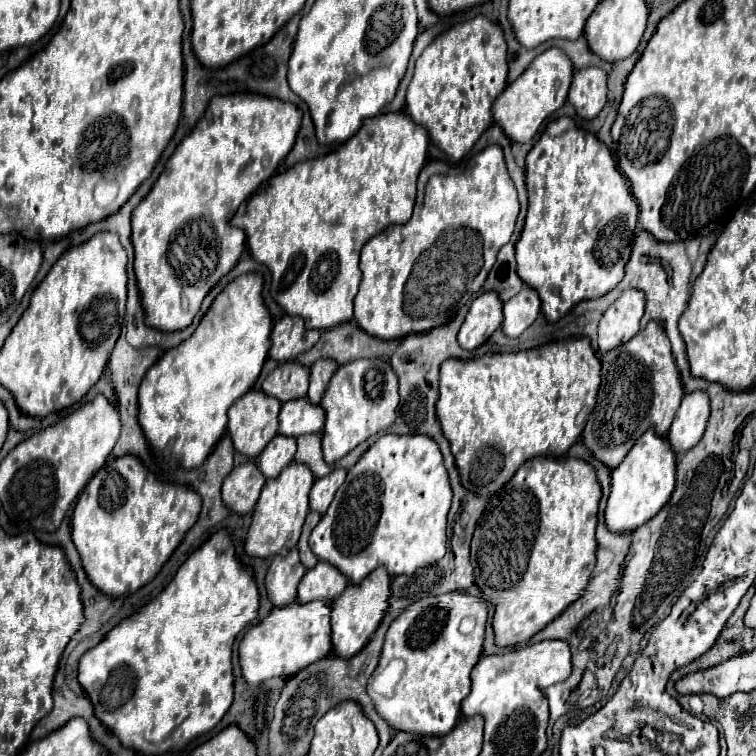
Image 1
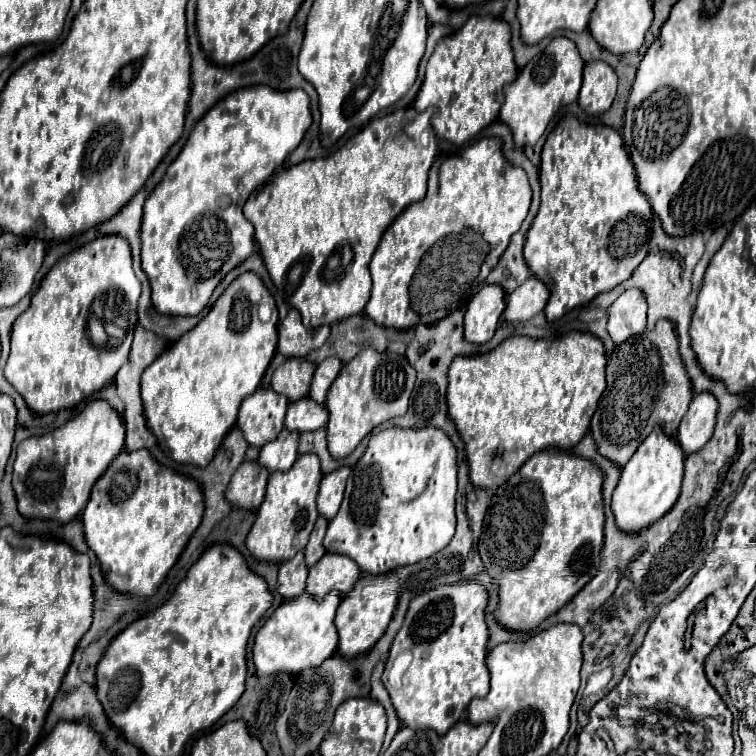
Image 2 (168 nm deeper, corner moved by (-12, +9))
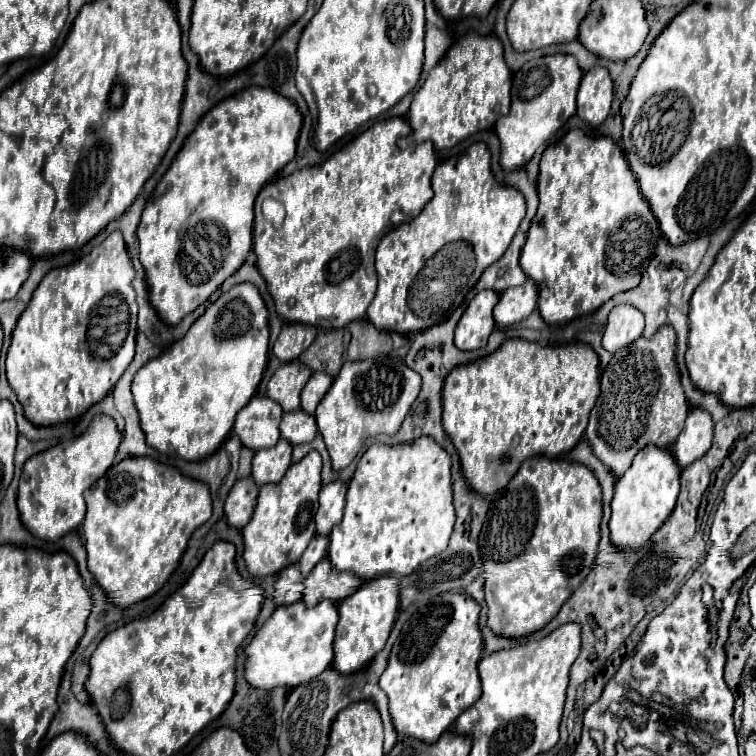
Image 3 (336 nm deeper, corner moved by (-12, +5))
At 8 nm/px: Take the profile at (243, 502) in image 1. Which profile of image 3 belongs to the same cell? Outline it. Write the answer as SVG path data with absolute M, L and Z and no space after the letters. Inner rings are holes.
M252 477L234 483L224 503L224 515L230 527L242 529L250 521L256 505L256 495L258 495L258 485L254 483Z

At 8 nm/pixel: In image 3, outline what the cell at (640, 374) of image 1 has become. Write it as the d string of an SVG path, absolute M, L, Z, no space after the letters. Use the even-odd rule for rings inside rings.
M662 325L650 339L640 337L614 353L602 371L600 397L590 413L586 439L614 477L622 477L634 455L648 443L662 449L670 447L684 427L690 405L682 391L674 355L676 331L670 325Z

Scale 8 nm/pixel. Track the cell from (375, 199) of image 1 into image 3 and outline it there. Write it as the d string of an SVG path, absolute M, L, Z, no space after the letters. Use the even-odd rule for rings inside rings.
M394 117L378 121L326 163L306 167L288 177L276 179L260 191L254 207L254 253L258 257L256 265L268 283L276 311L284 321L304 323L316 329L336 329L366 317L366 309L378 287L374 253L380 239L394 227L420 215L424 205L434 195L430 185L430 177L436 167L434 147L426 141L400 149L398 141L406 135L410 135L410 125L406 119ZM266 197L274 197L286 207L286 219L280 229L274 229L272 223L262 215L260 207Z

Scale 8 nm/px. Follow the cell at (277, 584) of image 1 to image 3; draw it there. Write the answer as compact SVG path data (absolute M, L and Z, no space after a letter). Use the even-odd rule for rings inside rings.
M290 565L280 571L274 583L274 603L276 605L292 605L302 599L304 577L298 565Z

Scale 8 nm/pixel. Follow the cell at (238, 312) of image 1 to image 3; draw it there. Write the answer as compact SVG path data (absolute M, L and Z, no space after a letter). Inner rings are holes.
M242 283L242 285L234 285L228 293L222 293L208 309L206 313L190 327L190 331L176 343L172 343L162 355L158 355L156 359L148 361L144 367L140 367L140 371L134 375L132 379L132 395L134 395L134 403L136 403L136 409L140 413L140 427L142 431L146 433L146 441L150 447L158 449L158 451L164 451L165 454L178 454L180 457L184 457L186 461L198 461L198 459L204 459L208 455L212 455L220 443L224 443L224 439L230 435L232 431L232 425L234 425L234 417L236 413L252 399L252 395L256 393L256 387L262 379L262 373L264 373L264 367L266 367L266 361L268 361L268 339L270 339L270 333L268 333L268 311L266 311L266 305L258 293L258 289L252 285L252 283Z

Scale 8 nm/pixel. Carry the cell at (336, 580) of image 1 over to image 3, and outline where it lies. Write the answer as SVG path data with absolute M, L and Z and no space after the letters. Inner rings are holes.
M324 557L312 573L304 579L304 597L302 601L306 607L318 605L322 599L330 599L334 603L344 601L348 595L352 595L362 585L362 579L352 575L350 571L336 573L332 571L332 565L328 563L328 557Z

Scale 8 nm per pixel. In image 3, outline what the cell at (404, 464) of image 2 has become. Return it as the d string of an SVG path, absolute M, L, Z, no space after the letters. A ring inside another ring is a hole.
M432 437L394 447L374 443L360 457L358 469L348 483L344 519L330 533L328 557L336 571L352 571L360 579L374 579L384 573L410 575L420 563L448 547L454 519L450 455Z

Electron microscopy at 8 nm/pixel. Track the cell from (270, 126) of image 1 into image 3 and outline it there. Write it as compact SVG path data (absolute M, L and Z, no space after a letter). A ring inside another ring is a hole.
M248 87L212 107L186 137L170 169L148 199L136 231L140 263L146 271L144 281L148 287L148 301L164 323L180 323L246 261L246 255L252 249L256 195L286 163L294 159L300 129L302 115L290 99L276 91L268 91L268 87Z

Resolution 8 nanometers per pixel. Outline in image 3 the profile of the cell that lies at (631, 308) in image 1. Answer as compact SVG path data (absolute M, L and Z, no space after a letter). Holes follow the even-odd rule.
M616 305L610 311L604 335L602 335L602 347L610 353L616 353L618 349L626 347L634 339L642 335L644 329L644 315L634 309L632 305Z

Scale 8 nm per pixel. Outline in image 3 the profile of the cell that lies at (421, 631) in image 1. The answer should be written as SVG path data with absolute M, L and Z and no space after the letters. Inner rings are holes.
M466 593L436 595L426 607L418 609L402 627L398 635L388 667L380 677L380 687L390 699L390 715L396 731L402 737L420 739L422 743L436 743L436 739L448 731L458 715L468 709L480 697L478 661L482 657L482 633L478 629L480 605Z

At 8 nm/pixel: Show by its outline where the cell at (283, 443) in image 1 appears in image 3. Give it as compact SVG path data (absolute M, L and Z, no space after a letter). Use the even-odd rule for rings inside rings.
M280 439L278 445L272 449L256 451L252 459L252 479L256 481L256 485L280 481L292 463L290 455L292 455L292 445L286 443L284 439Z

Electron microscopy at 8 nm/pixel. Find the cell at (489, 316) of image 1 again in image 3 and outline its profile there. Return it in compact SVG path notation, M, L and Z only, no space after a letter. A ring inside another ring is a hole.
M492 289L480 291L464 311L462 319L456 325L454 345L462 351L482 349L488 341L488 335L494 329L492 309L498 303L498 293Z

